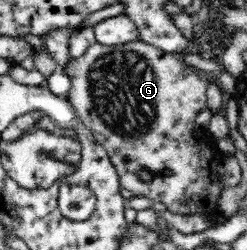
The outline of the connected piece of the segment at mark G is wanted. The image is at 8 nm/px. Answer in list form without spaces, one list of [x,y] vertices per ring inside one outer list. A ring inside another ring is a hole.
[[[133,41],[131,43],[125,43],[123,45],[107,46],[99,43],[89,47],[87,51],[76,59],[73,59],[71,63],[64,69],[64,72],[70,78],[70,90],[67,93],[67,98],[71,102],[71,105],[75,108],[77,115],[88,129],[91,129],[94,139],[97,144],[101,144],[105,148],[105,152],[109,154],[109,159],[113,168],[116,170],[117,176],[119,177],[119,183],[123,188],[131,191],[132,195],[137,197],[148,197],[153,202],[163,203],[166,209],[175,215],[191,215],[199,213],[204,215],[210,221],[217,220],[217,209],[222,191],[225,187],[219,184],[221,176],[221,166],[224,161],[223,155],[218,152],[217,146],[213,144],[211,136],[202,132],[198,129],[197,123],[195,123],[195,117],[201,109],[207,107],[207,85],[212,81],[215,81],[215,77],[211,78],[211,72],[195,72],[191,70],[184,62],[184,56],[180,53],[167,53],[157,47],[144,43],[143,41]],[[142,168],[147,168],[151,172],[155,172],[155,179],[153,179],[150,185],[143,185],[139,178],[139,171]]]

